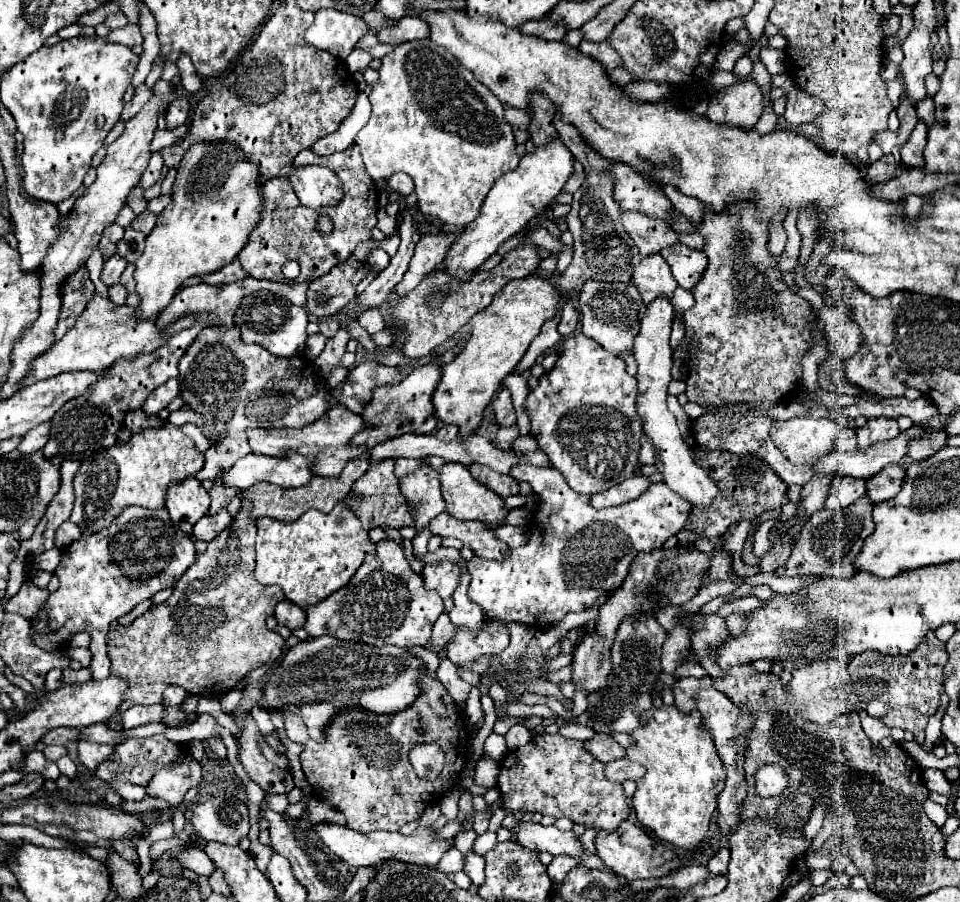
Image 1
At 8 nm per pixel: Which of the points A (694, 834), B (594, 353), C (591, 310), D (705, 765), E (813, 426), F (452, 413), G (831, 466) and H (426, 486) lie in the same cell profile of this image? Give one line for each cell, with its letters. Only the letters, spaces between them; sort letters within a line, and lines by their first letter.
A D
B
C
E
F
G
H

